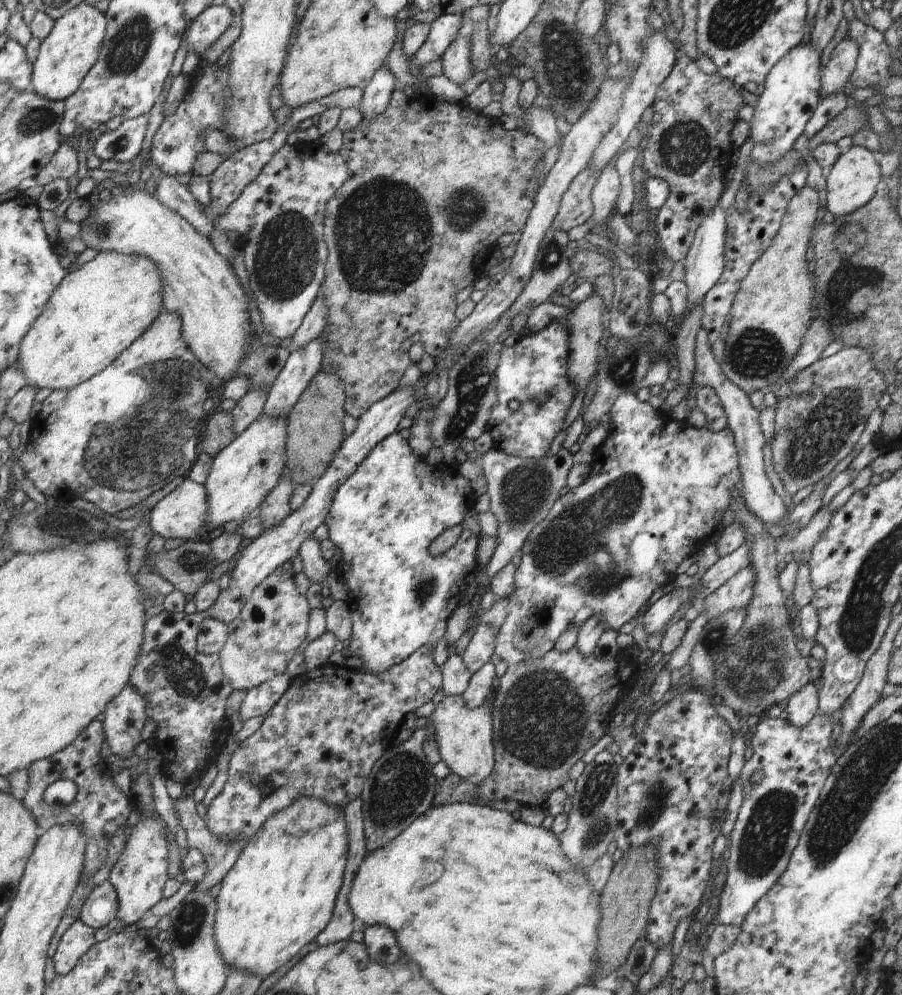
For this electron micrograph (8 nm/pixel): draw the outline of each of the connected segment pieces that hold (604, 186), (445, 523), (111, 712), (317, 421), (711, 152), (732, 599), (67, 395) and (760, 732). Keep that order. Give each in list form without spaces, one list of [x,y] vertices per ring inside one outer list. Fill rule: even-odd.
[[[610,160],[603,168],[591,192],[592,216],[584,224],[574,226],[567,232],[569,240],[580,240],[596,225],[606,222],[615,208],[619,192],[620,177],[615,169],[615,160]]]
[[[396,431],[394,434],[387,436],[382,442],[374,445],[370,454],[358,465],[356,472],[338,488],[335,494],[335,500],[331,504],[330,512],[324,519],[324,524],[328,526],[329,539],[340,549],[341,559],[337,565],[337,572],[340,578],[349,588],[349,597],[346,601],[351,610],[352,630],[350,635],[351,643],[349,644],[347,654],[356,656],[362,660],[362,669],[360,671],[379,675],[390,670],[394,665],[400,664],[406,660],[415,650],[421,646],[430,645],[433,648],[433,659],[442,668],[445,665],[448,655],[448,646],[446,646],[445,632],[449,616],[452,611],[461,603],[461,596],[465,594],[468,585],[473,582],[480,571],[476,559],[476,549],[478,548],[479,536],[476,536],[471,530],[463,530],[460,537],[450,550],[446,550],[442,554],[432,556],[428,551],[428,547],[432,542],[432,538],[436,538],[440,532],[444,532],[446,528],[452,528],[456,524],[462,524],[464,520],[464,512],[472,509],[475,505],[477,496],[472,488],[471,482],[460,475],[457,466],[445,464],[431,465],[424,458],[417,457],[410,448],[408,441]]]
[[[130,684],[126,685],[104,709],[103,729],[110,750],[116,756],[128,758],[142,742],[146,722],[146,701]]]
[[[320,371],[310,381],[299,401],[291,408],[287,419],[285,466],[294,485],[314,484],[335,459],[341,444],[346,439],[343,420],[346,412],[345,384],[338,375]]]
[[[679,52],[675,58],[674,67],[669,76],[658,87],[653,102],[655,115],[650,126],[644,127],[649,137],[646,150],[640,154],[642,168],[650,177],[665,180],[669,184],[669,195],[660,210],[653,213],[652,230],[657,238],[658,251],[663,257],[674,262],[683,260],[688,254],[692,239],[698,225],[703,218],[718,204],[718,200],[725,190],[722,183],[728,170],[728,158],[733,154],[731,139],[732,126],[738,120],[738,111],[745,103],[740,96],[740,89],[728,79],[723,79],[718,73],[707,75],[684,52]]]
[[[751,564],[746,565],[703,600],[701,605],[707,612],[707,620],[730,609],[746,608],[753,595],[754,583],[753,568]]]
[[[162,311],[156,320],[139,336],[126,350],[120,353],[120,356],[110,366],[95,374],[92,379],[86,380],[81,385],[70,387],[69,389],[58,389],[53,391],[43,402],[39,414],[31,420],[31,429],[29,430],[29,439],[27,447],[17,460],[17,467],[26,470],[26,474],[36,490],[40,490],[45,496],[54,496],[58,503],[68,503],[73,499],[82,498],[92,502],[94,506],[98,506],[102,512],[106,514],[118,514],[126,508],[136,506],[142,500],[148,498],[156,490],[162,490],[168,482],[173,482],[174,478],[187,474],[195,464],[197,455],[204,453],[202,450],[202,436],[204,436],[204,427],[196,433],[196,427],[203,425],[206,419],[202,404],[208,398],[205,384],[200,382],[204,380],[206,384],[216,384],[216,375],[212,371],[208,371],[203,364],[194,356],[194,353],[187,347],[181,333],[181,318],[176,313],[166,313]]]
[[[816,713],[804,727],[797,727],[786,719],[761,718],[756,732],[749,740],[752,757],[744,763],[740,780],[742,780],[743,801],[736,816],[731,834],[727,837],[728,859],[726,860],[726,883],[722,890],[717,918],[722,925],[739,927],[751,908],[772,888],[778,878],[787,869],[793,850],[798,846],[801,832],[805,829],[809,814],[816,806],[824,783],[830,776],[831,768],[836,764],[835,752],[838,744],[830,738],[832,734],[831,716]],[[754,770],[762,770],[764,779],[759,784],[750,781]]]

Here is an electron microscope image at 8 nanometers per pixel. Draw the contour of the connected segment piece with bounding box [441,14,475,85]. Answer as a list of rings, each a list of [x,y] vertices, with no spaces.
[[[462,14],[461,24],[457,37],[441,56],[443,73],[457,85],[475,74],[470,60],[474,22],[466,17],[466,14]]]

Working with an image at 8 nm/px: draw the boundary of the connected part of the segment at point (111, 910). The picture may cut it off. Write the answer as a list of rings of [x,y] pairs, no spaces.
[[[109,880],[96,885],[83,902],[79,919],[95,931],[117,918],[119,900]]]

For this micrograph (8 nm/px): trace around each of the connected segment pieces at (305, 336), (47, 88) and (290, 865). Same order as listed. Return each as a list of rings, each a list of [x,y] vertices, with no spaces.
[[[322,290],[314,299],[308,314],[304,317],[302,324],[292,337],[290,352],[294,349],[303,347],[305,344],[311,342],[316,337],[320,336],[325,330],[325,318],[327,317],[327,306],[325,303],[325,296]]]
[[[86,2],[64,13],[41,42],[37,59],[33,62],[31,90],[49,101],[65,101],[72,96],[80,88],[90,68],[96,64],[106,29],[105,13]]]
[[[318,797],[296,799],[265,820],[223,878],[220,893],[215,898],[214,940],[227,968],[248,971],[264,979],[296,957],[305,944],[314,941],[326,928],[343,881],[349,849],[347,836],[344,810]]]

